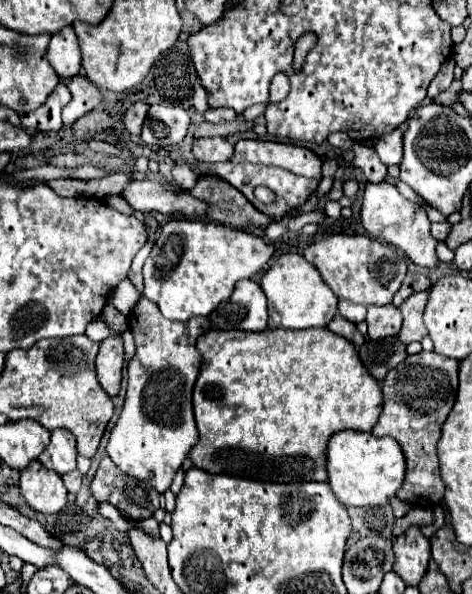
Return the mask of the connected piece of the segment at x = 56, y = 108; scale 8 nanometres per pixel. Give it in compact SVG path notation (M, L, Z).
M60 83L46 99L46 103L42 107L38 107L36 111L24 113L20 115L22 119L22 127L30 129L30 131L58 131L62 129L62 107L70 101L70 91L64 83Z

